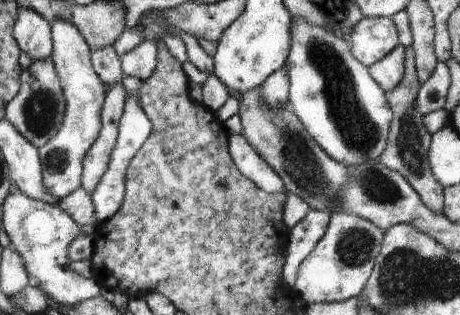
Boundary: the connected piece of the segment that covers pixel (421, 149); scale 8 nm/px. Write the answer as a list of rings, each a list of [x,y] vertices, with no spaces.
[[[412,45],[404,48],[404,77],[394,91],[385,93],[386,99],[393,111],[392,125],[388,134],[387,144],[384,151],[378,154],[378,159],[384,167],[397,171],[408,183],[412,189],[418,193],[422,203],[430,207],[430,211],[443,213],[444,191],[442,185],[434,179],[431,167],[429,166],[429,145],[431,144],[431,135],[426,133],[426,127],[422,123],[423,117],[416,115],[414,105],[416,105],[416,96],[421,83],[416,73],[416,63],[414,63],[414,49]]]

